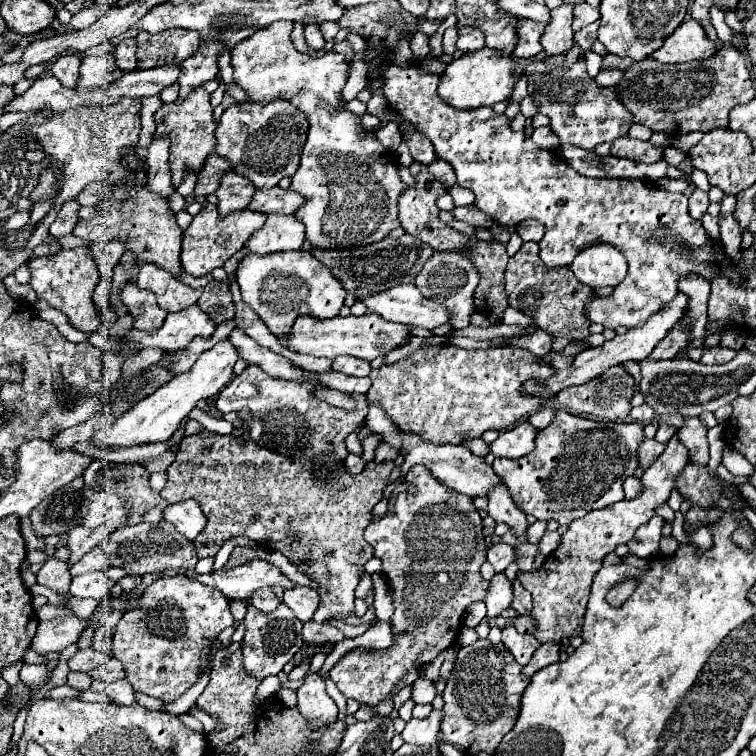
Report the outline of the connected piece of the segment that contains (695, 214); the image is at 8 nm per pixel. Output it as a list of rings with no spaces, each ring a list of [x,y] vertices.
[[[694,189],[694,193],[688,197],[688,213],[690,213],[690,217],[692,219],[702,219],[702,215],[706,213],[706,209],[708,209],[708,205],[710,205],[710,201],[708,201],[708,193],[704,193],[704,191],[700,191],[700,189]]]

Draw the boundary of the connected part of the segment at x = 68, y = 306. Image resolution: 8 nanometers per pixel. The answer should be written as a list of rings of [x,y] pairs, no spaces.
[[[88,245],[68,249],[68,251],[64,249],[56,255],[48,255],[48,257],[30,259],[28,269],[32,273],[30,287],[36,291],[38,299],[42,299],[48,305],[52,305],[54,309],[62,311],[74,329],[78,329],[82,333],[92,333],[100,327],[96,307],[92,305],[92,293],[100,281],[100,275],[98,275],[98,265],[92,259]]]

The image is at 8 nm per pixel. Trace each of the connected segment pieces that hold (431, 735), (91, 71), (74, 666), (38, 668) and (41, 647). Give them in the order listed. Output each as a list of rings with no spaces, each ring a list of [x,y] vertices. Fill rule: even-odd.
[[[432,709],[432,713],[426,719],[408,721],[400,737],[412,745],[434,745],[438,741],[440,723],[442,723],[442,711]]]
[[[112,53],[96,55],[96,57],[84,57],[80,65],[80,83],[78,87],[102,87],[124,75],[116,67],[116,59]]]
[[[84,649],[84,651],[76,651],[76,655],[68,661],[68,667],[70,667],[70,671],[90,673],[98,665],[102,665],[104,661],[108,661],[108,655],[100,655],[94,649]]]
[[[24,663],[22,671],[20,671],[20,679],[24,683],[28,683],[30,687],[36,687],[36,691],[46,683],[46,677],[48,677],[46,665],[30,665],[30,663]]]
[[[74,613],[38,623],[38,635],[32,643],[32,649],[36,653],[48,653],[48,651],[62,651],[68,645],[76,643],[82,635],[82,631],[88,627],[88,619],[78,619]]]

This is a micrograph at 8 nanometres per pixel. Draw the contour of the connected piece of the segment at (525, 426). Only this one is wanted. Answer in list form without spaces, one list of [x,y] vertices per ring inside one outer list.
[[[528,421],[516,425],[512,431],[502,431],[500,437],[490,445],[494,457],[512,457],[520,459],[534,449],[538,429],[532,427]]]

